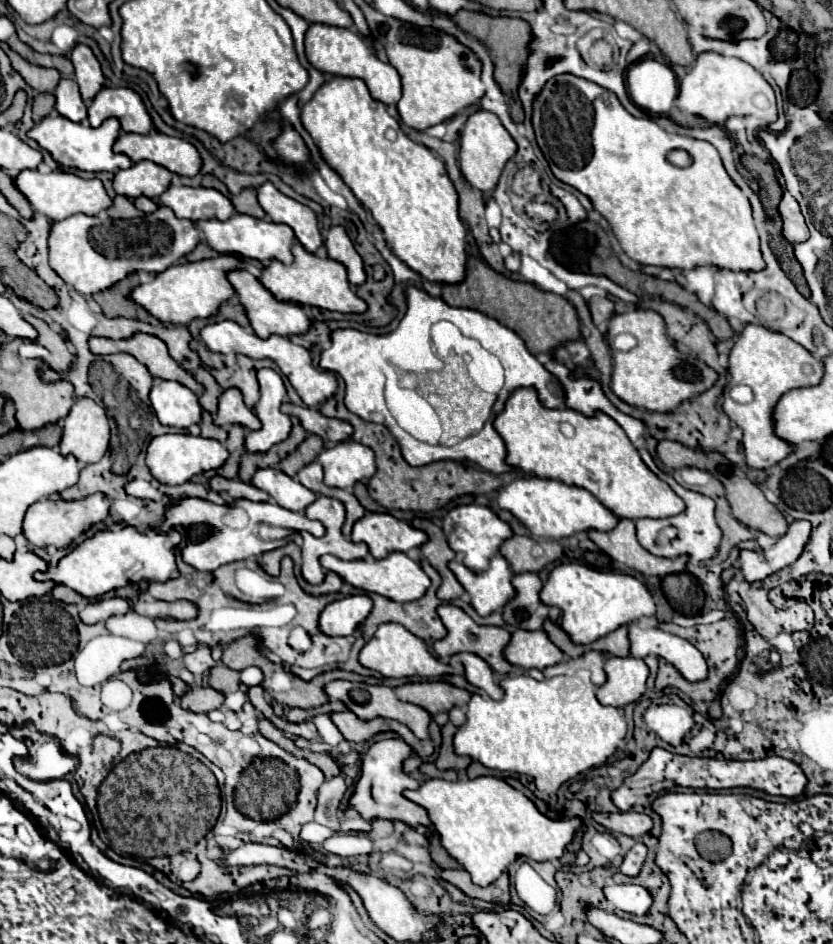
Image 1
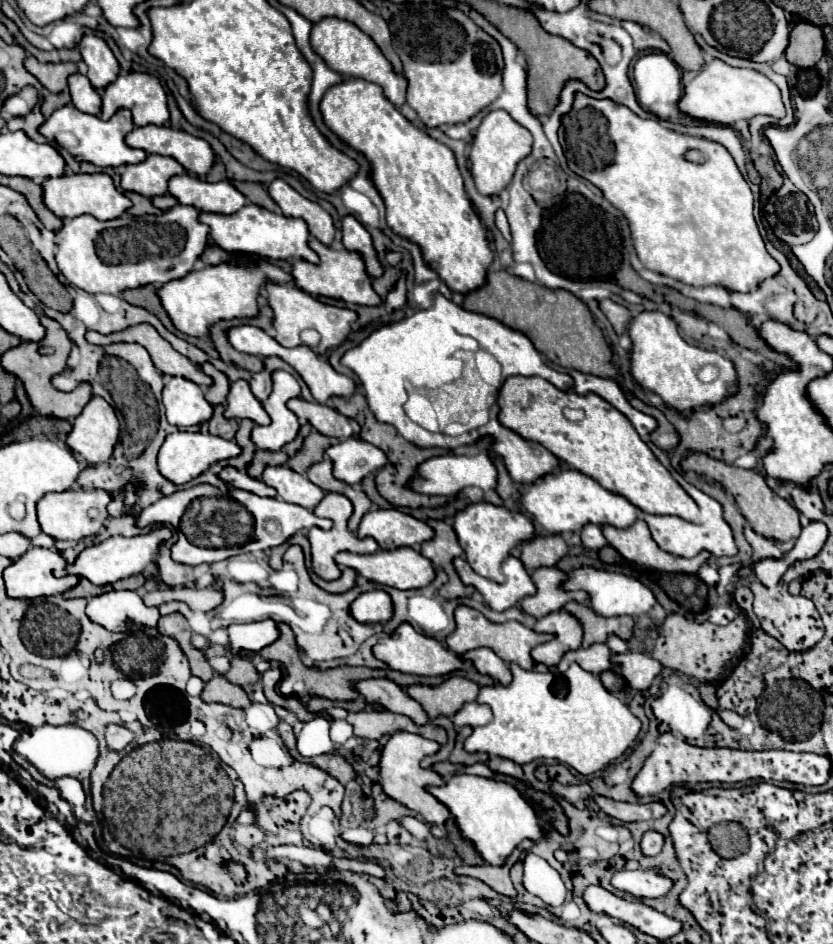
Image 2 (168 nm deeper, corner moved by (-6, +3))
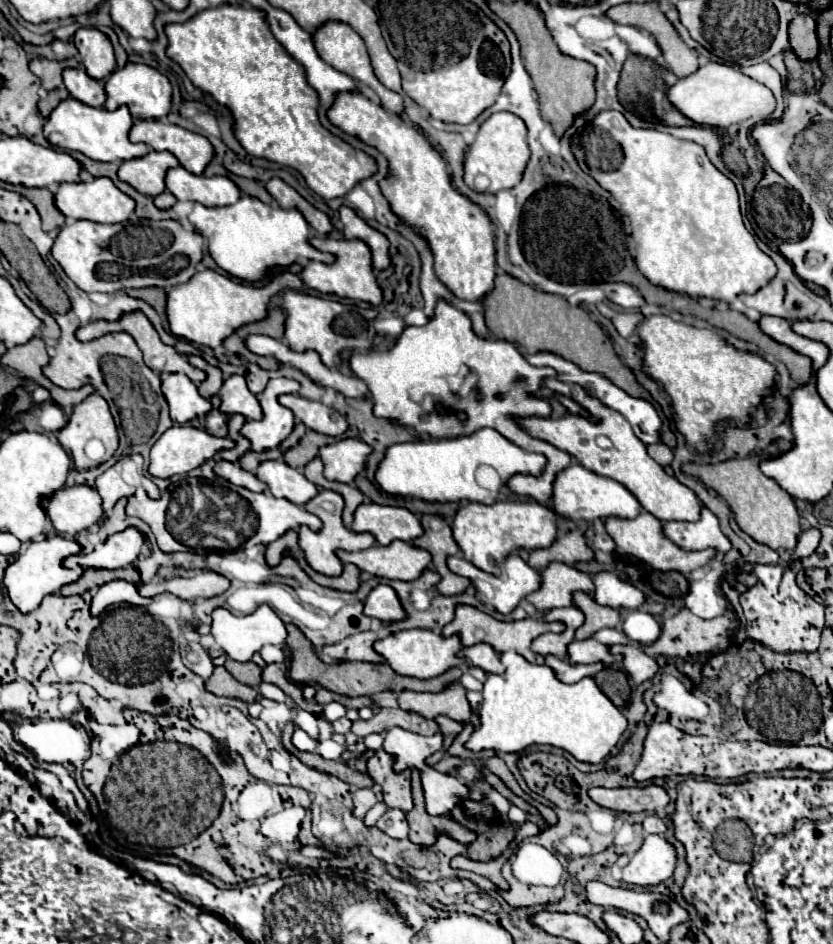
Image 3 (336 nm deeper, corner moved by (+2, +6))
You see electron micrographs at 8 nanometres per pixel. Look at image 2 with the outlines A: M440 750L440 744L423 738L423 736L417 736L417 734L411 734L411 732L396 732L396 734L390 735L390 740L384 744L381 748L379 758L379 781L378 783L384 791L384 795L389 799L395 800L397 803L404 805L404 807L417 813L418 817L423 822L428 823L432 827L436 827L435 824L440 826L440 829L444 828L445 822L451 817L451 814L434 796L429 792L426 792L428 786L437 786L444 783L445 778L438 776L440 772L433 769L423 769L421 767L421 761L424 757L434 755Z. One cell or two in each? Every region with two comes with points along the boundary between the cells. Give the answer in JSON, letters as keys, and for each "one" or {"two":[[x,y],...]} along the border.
{"A":"one"}

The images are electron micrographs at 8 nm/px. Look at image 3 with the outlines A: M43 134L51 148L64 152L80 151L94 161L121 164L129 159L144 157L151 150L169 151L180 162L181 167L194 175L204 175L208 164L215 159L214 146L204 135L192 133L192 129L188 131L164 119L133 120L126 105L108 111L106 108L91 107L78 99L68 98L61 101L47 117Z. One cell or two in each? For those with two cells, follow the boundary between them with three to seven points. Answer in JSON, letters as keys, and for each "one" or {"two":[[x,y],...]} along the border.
{"A":{"two":[[133,120],[128,132],[128,138],[134,142],[144,142],[151,149]]}}

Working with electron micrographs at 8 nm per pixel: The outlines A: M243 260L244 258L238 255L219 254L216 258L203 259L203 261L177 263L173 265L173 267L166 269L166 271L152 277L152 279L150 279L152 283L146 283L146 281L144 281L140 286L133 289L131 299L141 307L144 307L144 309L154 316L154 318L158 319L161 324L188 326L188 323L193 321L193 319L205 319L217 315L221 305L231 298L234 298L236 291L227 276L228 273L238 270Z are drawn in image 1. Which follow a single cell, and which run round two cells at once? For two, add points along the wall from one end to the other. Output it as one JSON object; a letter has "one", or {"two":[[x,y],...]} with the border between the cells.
{"A":"one"}

